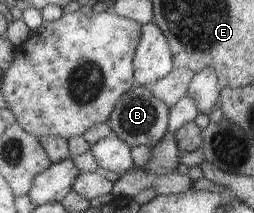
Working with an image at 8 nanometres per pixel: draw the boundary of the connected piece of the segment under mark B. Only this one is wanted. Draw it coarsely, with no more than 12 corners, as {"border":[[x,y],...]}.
{"border":[[149,87],[120,96],[108,121],[130,147],[167,134],[168,105]]}

